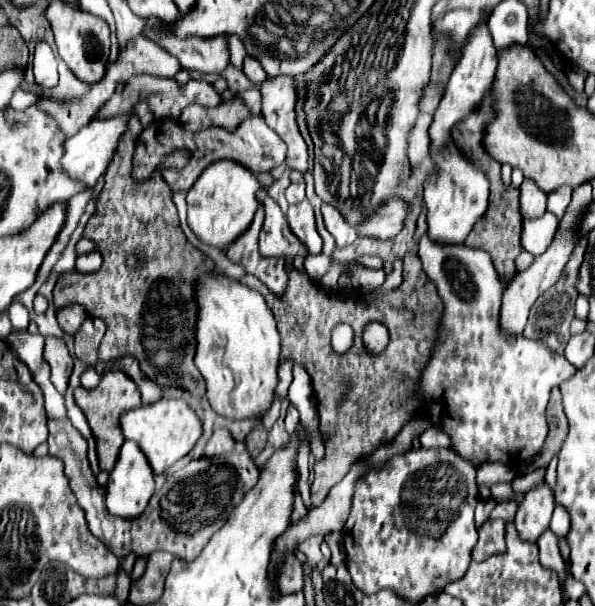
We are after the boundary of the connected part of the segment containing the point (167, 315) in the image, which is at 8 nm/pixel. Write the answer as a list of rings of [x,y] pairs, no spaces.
[[[133,117],[133,119],[129,121],[129,129],[127,129],[125,135],[119,139],[117,153],[115,153],[113,161],[111,161],[111,165],[109,165],[109,169],[107,169],[107,173],[105,173],[105,185],[103,185],[103,191],[99,193],[99,199],[97,199],[97,211],[95,211],[95,215],[89,219],[87,229],[85,229],[85,233],[83,233],[87,239],[95,241],[97,251],[101,251],[101,255],[103,255],[103,267],[101,267],[97,273],[93,273],[93,275],[77,275],[77,273],[65,273],[65,275],[61,275],[61,277],[59,277],[59,283],[57,283],[55,289],[53,289],[55,307],[61,309],[61,307],[67,307],[67,305],[71,305],[71,303],[79,303],[79,305],[83,305],[83,309],[85,309],[91,317],[101,317],[101,319],[107,323],[107,333],[105,333],[105,339],[101,341],[101,347],[99,347],[99,359],[101,359],[101,361],[111,361],[111,359],[115,359],[115,357],[131,355],[131,357],[135,357],[135,359],[139,361],[141,371],[143,371],[149,379],[153,379],[159,387],[181,387],[181,389],[185,389],[187,393],[191,393],[191,395],[195,395],[195,397],[201,397],[201,395],[205,393],[205,381],[203,381],[201,373],[195,369],[195,363],[193,363],[193,357],[195,357],[195,321],[197,321],[197,309],[199,309],[199,307],[195,305],[195,285],[201,283],[201,281],[205,281],[209,275],[221,275],[221,271],[217,271],[217,267],[213,265],[213,261],[211,261],[209,257],[205,257],[199,249],[195,249],[195,247],[185,239],[185,235],[183,235],[183,231],[181,231],[181,227],[179,227],[177,207],[175,207],[175,203],[173,203],[173,199],[171,199],[171,197],[173,197],[173,191],[171,191],[169,185],[163,181],[161,173],[151,175],[151,177],[145,179],[145,181],[135,181],[135,179],[131,177],[131,173],[133,173],[133,153],[135,153],[135,143],[137,143],[139,135],[141,135],[141,125],[139,125],[139,119]]]

